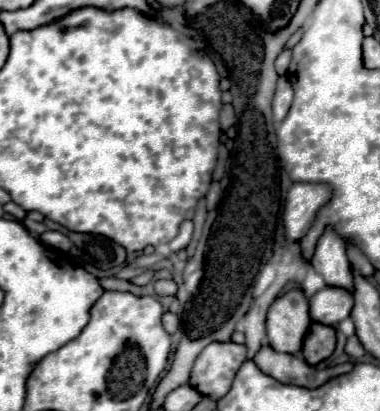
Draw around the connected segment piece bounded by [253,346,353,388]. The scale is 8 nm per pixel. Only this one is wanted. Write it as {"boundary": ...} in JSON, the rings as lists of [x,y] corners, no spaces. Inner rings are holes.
{"boundary":[[[263,346],[253,362],[257,364],[257,368],[265,374],[269,374],[271,378],[279,380],[281,384],[295,384],[295,386],[305,386],[305,388],[319,388],[323,386],[327,380],[347,374],[353,370],[351,362],[327,368],[327,370],[317,370],[313,366],[309,366],[303,356],[291,356],[291,354],[281,354],[275,352],[271,346]]]}

